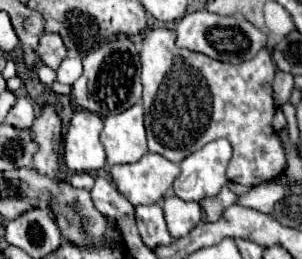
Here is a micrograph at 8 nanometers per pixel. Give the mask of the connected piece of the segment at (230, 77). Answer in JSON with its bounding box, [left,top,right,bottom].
[142,29,286,187]

